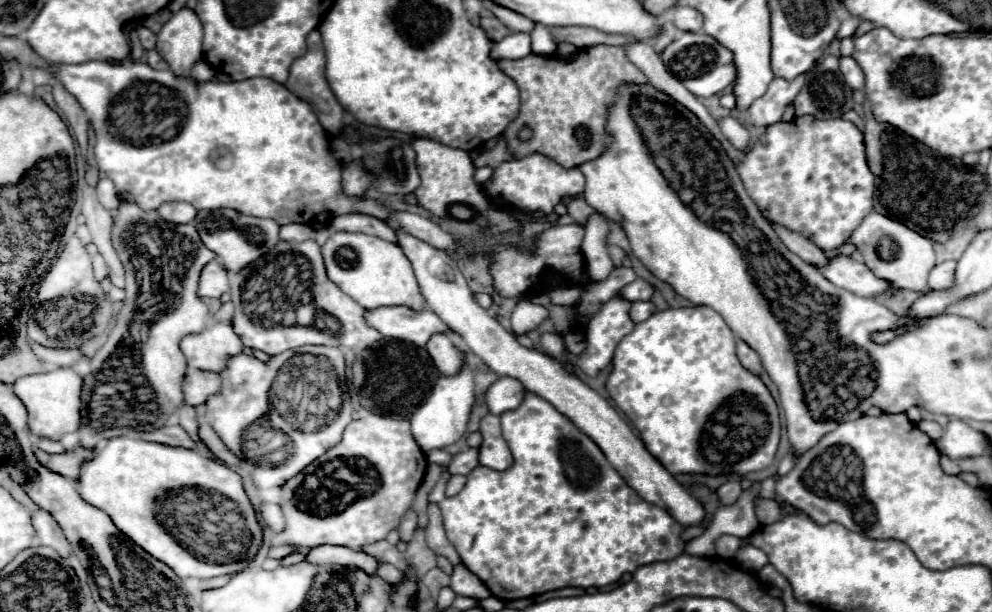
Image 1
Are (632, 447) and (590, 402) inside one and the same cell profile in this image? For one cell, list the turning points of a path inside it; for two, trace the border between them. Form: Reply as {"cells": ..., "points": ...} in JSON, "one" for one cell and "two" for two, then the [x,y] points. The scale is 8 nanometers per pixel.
{"cells":"one","points":[[632,440]]}

